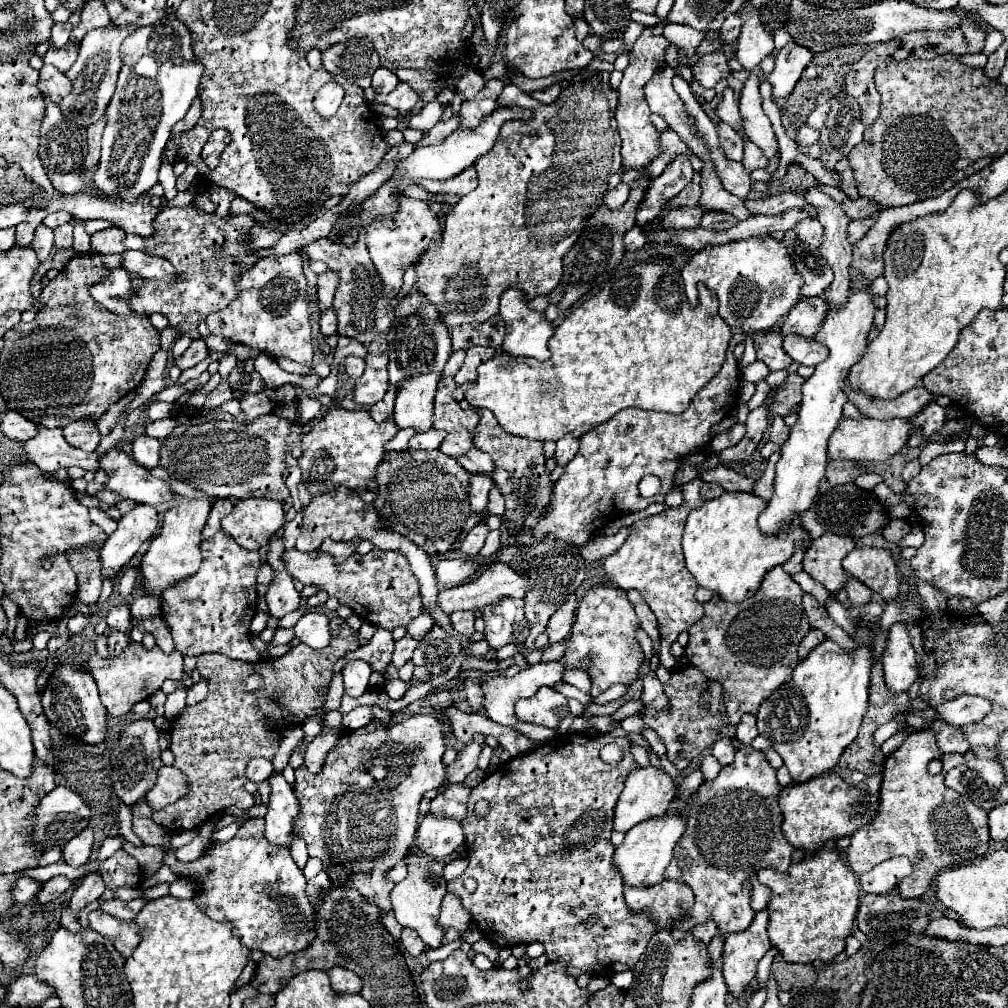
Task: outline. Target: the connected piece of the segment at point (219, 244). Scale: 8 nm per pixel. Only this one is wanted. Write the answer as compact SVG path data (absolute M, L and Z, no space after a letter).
M193 203L187 207L165 207L153 219L153 235L143 241L145 253L167 259L175 267L177 279L133 279L133 295L127 299L129 309L139 315L165 315L169 327L179 335L195 331L209 313L225 309L239 297L237 281L241 273L257 263L257 251L251 247L249 235L253 225L253 215L229 215L221 219L215 213L205 213Z

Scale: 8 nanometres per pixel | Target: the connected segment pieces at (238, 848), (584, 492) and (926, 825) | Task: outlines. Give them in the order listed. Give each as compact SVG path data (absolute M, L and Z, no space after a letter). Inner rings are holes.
M263 819L245 821L231 841L211 843L209 849L203 853L203 857L199 857L193 863L181 863L175 859L173 853L167 853L165 865L169 865L175 875L191 877L197 883L197 895L195 895L197 907L201 907L201 911L205 911L211 919L217 919L221 923L233 923L233 935L239 937L249 949L259 949L275 959L281 959L287 953L305 949L315 937L313 907L305 895L307 879L285 847L267 841Z
M735 333L731 337L721 371L691 399L685 413L673 415L625 409L585 433L577 455L565 465L563 475L555 483L551 505L535 527L533 537L541 539L545 533L553 533L557 539L567 543L585 545L587 539L603 531L607 523L621 515L643 511L651 503L663 503L665 495L673 489L673 479L681 461L699 447L705 447L711 441L711 427L721 423L737 405L741 375L739 363L733 357L733 347L741 341L745 341L743 333ZM665 461L673 461L673 465L665 467ZM645 475L657 475L661 479L661 491L649 499L641 497L637 489L637 483Z
M931 729L913 731L901 747L885 759L877 817L851 835L847 849L847 863L857 875L863 875L877 863L905 855L913 863L913 873L899 881L897 893L903 899L915 899L929 889L937 871L957 863L971 863L985 855L991 839L987 811L943 783L945 773L961 763L965 763L965 755L945 755L939 751ZM931 755L941 755L943 759L943 771L939 775L927 773Z

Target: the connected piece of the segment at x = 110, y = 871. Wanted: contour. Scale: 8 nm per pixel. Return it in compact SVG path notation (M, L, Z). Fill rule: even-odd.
M119 849L115 855L105 859L99 865L99 873L105 879L107 889L137 887L141 883L141 871L137 861L123 849Z

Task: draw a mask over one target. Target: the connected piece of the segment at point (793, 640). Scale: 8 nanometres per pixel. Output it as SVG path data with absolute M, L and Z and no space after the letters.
M777 565L773 567L773 571L765 573L757 593L741 603L729 603L723 601L719 595L713 595L713 599L703 605L705 615L689 627L689 643L685 647L685 657L689 659L691 665L699 667L709 679L721 683L725 691L723 701L729 723L737 725L741 715L745 713L757 715L759 705L777 689L777 685L791 679L791 671L799 661L797 645L801 643L805 631L811 629L803 613L801 595L803 595L801 587L791 579L789 573L783 571L781 565Z

